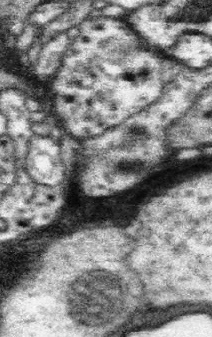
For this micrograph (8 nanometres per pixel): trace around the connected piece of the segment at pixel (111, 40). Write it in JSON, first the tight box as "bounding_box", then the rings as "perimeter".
{"bounding_box":[46,16,168,140],"perimeter":[[[97,16],[93,19],[85,19],[78,27],[80,32],[70,39],[68,50],[61,59],[59,73],[46,87],[52,95],[49,107],[54,119],[63,131],[79,140],[103,135],[109,129],[121,125],[133,114],[140,112],[145,106],[159,101],[168,83],[161,78],[164,55],[143,48],[136,33],[130,31],[123,18]]]}

